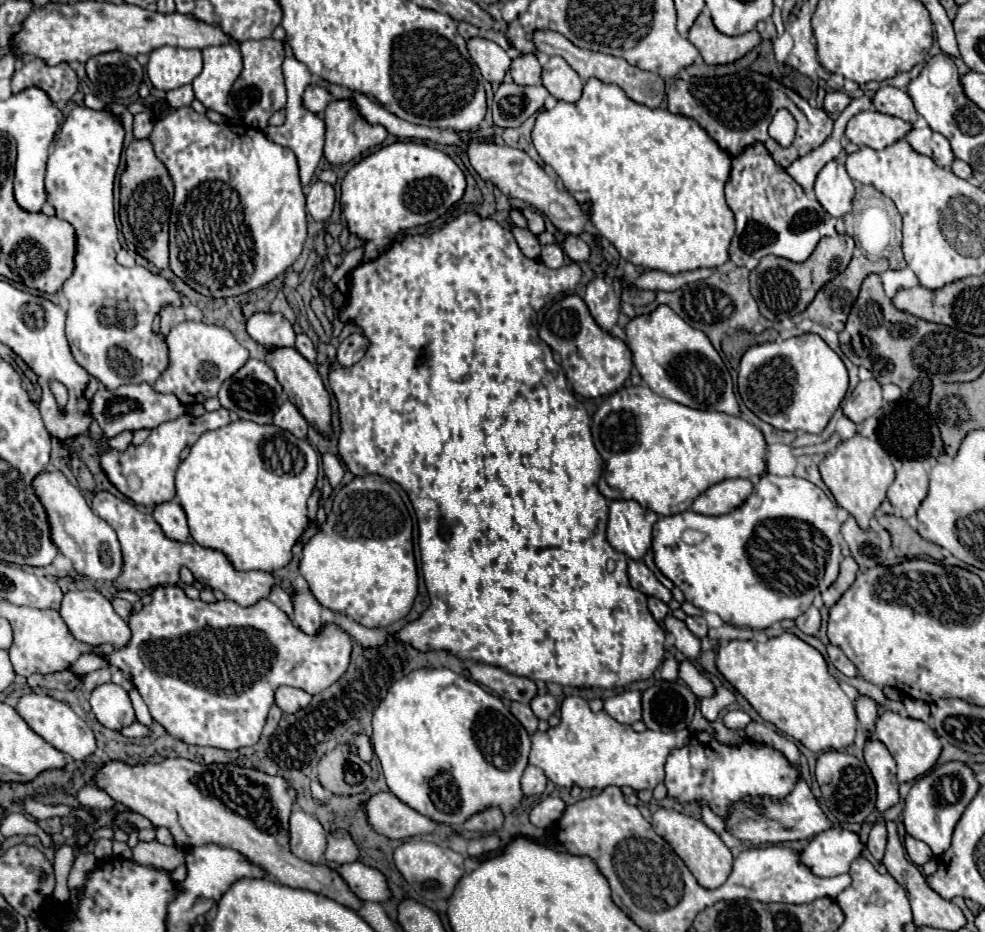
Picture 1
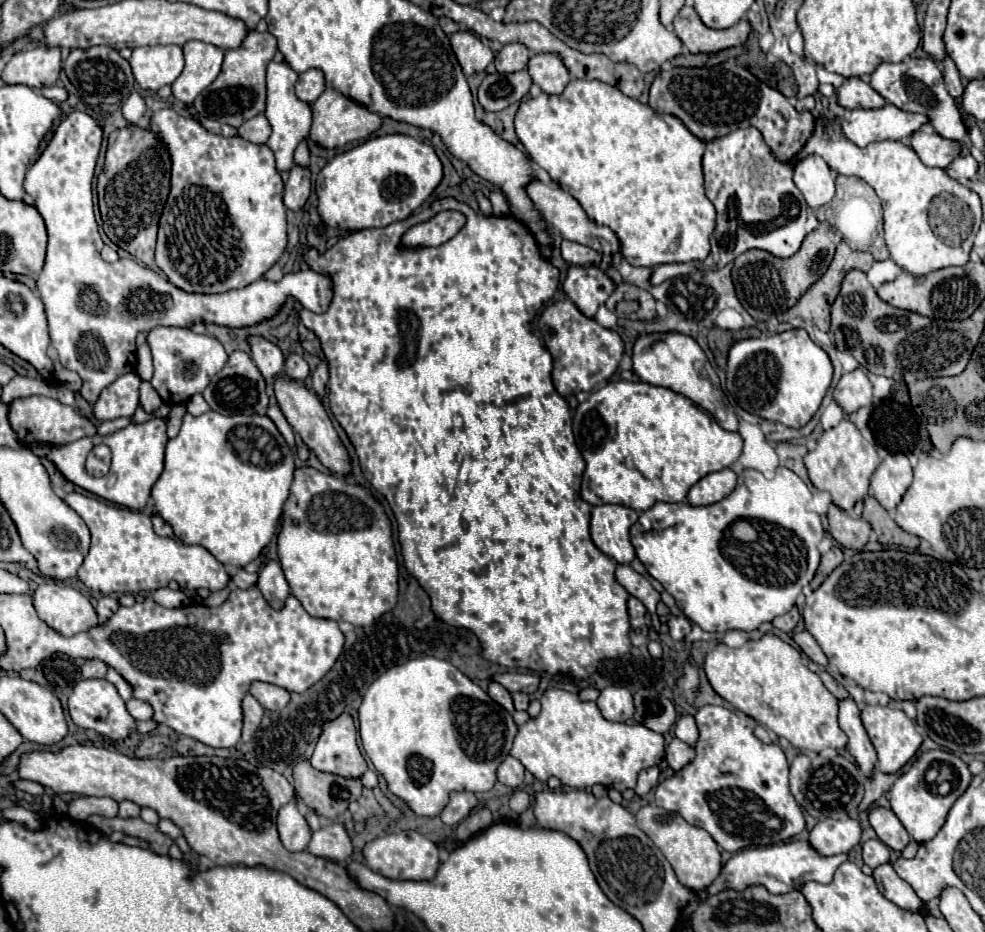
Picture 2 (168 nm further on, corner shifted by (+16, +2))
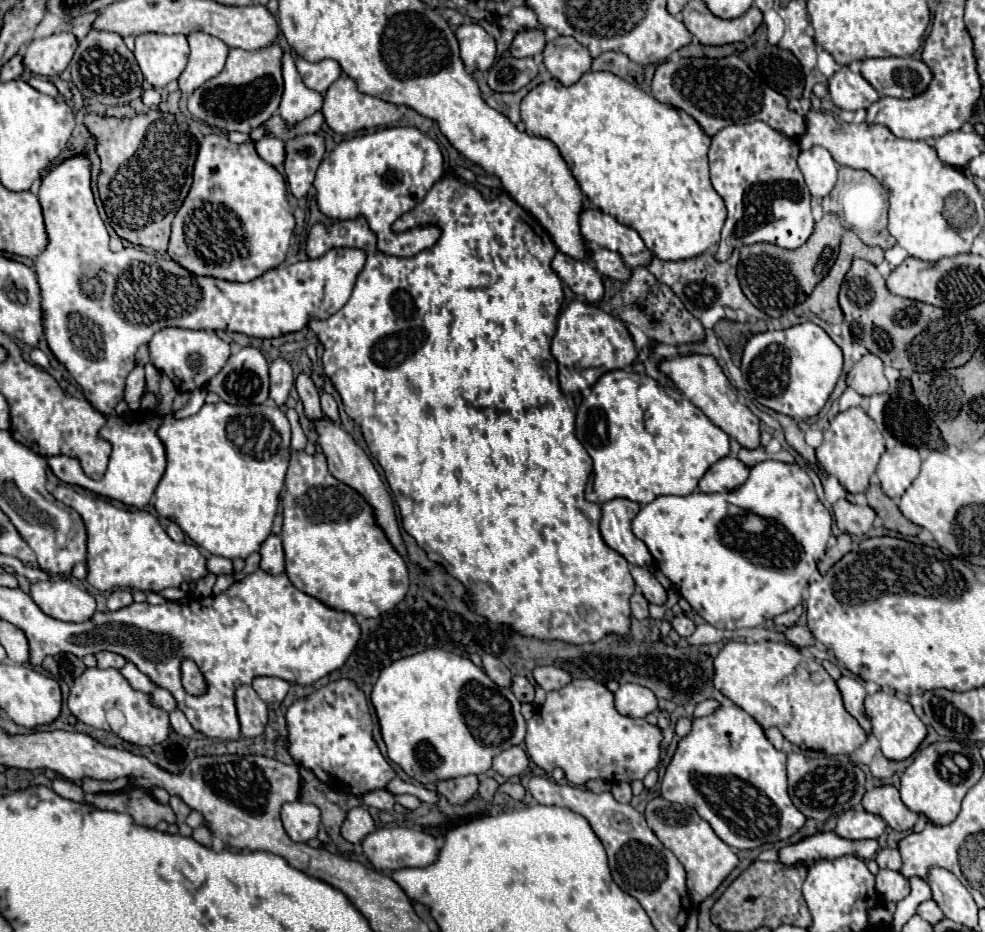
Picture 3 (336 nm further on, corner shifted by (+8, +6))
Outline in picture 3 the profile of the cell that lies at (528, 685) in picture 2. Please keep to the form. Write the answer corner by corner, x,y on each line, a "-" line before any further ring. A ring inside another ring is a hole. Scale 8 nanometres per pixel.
536,667
534,669
534,679
546,691
562,689
566,683
572,681
570,673
566,673
564,669
558,669
558,667

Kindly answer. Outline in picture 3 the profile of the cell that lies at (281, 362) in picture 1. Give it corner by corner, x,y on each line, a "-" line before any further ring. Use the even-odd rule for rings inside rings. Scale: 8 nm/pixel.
322,419
316,423
316,433
318,433
318,441
320,441
320,447
328,459
328,469
330,473
346,483
348,487
356,489
368,503
370,507
374,509
374,521
376,525
384,531
384,535
388,537
388,541
392,543
392,547
402,555
402,557
408,557
408,551
406,551
406,545
404,545
404,539
400,535
400,529
398,529
398,523
396,523
396,515
394,515
394,505
392,505
392,497
388,495
378,471
374,469
372,461
368,459
368,455
354,443
354,439
338,425
334,425
332,421
328,419

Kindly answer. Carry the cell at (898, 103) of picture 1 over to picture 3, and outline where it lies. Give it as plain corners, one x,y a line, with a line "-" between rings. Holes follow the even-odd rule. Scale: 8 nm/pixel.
840,67
830,79
828,79
828,91
836,107
846,111
858,111
868,109
874,101
878,101
876,89
868,85
858,73
852,73
848,67

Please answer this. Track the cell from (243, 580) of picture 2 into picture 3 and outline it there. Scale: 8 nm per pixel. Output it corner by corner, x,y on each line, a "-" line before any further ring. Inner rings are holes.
206,555
206,569
214,575
232,575
232,561
218,555

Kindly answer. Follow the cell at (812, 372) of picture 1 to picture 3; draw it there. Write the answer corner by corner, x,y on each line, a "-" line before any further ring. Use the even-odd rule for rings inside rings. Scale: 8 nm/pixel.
800,323
782,331
754,335
742,353
740,365
750,395
776,413
808,419
826,405
842,373
842,349
816,323

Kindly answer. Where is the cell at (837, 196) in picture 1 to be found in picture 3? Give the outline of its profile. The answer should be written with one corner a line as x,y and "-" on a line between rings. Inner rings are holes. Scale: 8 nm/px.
816,145
812,149
800,151
798,167
804,175
804,181
812,197
826,197
836,185
838,165
824,147

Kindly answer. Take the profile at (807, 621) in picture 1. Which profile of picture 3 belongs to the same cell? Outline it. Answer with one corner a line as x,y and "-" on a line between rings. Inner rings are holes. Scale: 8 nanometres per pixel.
792,609
792,611
786,611
786,613
778,615
778,617
774,617
774,623
778,627
790,627
790,625
794,625
798,621
798,617
800,617
800,613
796,609

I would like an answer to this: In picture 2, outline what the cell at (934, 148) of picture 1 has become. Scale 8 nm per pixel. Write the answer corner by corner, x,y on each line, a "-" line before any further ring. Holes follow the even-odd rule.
924,125
916,133
912,133
910,147
916,151
920,161
928,167
944,169
950,161
954,161
958,157
956,145
952,145
952,141
940,137
934,129
930,129
930,125

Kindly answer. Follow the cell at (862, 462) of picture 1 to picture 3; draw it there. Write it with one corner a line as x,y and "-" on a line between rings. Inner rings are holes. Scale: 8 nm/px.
850,407
840,411
832,421
830,427
824,431
824,443
816,449
816,457
820,465
834,475
848,493
864,493
870,483
870,475
876,471
878,459
884,453
884,437
878,431
874,419
866,415
862,407

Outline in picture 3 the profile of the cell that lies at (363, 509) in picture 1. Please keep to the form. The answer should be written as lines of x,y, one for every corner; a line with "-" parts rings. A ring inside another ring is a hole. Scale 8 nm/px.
292,451
282,507
284,525
280,535
284,543
286,573
296,589
320,599
328,607
362,617
378,617
404,599
408,591
408,569
404,559
374,523
372,507
360,497
360,493
330,475
324,453
308,455
306,451

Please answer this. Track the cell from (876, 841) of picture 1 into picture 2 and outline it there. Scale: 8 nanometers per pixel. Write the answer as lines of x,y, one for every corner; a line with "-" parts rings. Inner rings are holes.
868,839
862,845
862,857
864,857
864,863
874,869
874,867
878,867
882,863
888,863
890,849
880,839

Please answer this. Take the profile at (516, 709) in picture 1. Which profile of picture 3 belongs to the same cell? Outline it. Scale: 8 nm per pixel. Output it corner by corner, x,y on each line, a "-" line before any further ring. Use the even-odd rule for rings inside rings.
482,655
482,667
488,673
488,677
492,677
492,681
496,681
496,685
510,687
512,673
500,659
496,659
492,655

